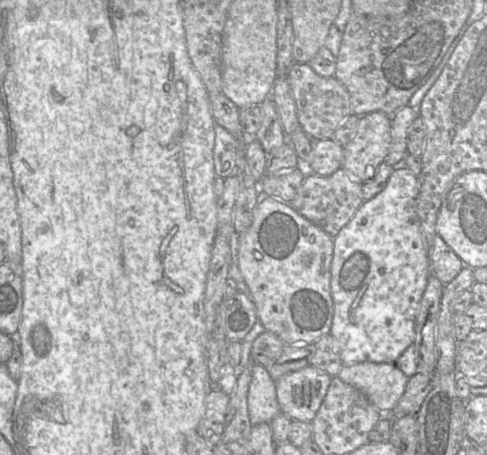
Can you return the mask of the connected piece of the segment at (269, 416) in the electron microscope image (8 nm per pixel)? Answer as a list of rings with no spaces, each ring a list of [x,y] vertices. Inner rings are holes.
[[[254,363],[248,388],[247,409],[252,426],[270,423],[279,414],[280,407],[276,395],[275,382],[268,370]]]

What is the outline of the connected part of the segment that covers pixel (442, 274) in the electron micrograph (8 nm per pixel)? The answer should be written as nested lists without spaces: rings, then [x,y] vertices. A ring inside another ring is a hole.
[[[437,233],[430,249],[430,268],[444,285],[452,281],[464,267],[463,261]]]

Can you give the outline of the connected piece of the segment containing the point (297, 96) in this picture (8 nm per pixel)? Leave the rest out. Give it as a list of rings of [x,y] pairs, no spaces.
[[[294,62],[287,79],[302,130],[313,140],[332,138],[336,128],[351,114],[351,100],[345,87],[334,76],[319,76],[308,63]]]

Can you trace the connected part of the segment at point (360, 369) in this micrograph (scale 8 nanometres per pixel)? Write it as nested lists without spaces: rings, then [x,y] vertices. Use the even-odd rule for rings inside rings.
[[[374,362],[344,365],[337,376],[361,390],[384,414],[389,414],[399,402],[409,379],[396,363]]]

